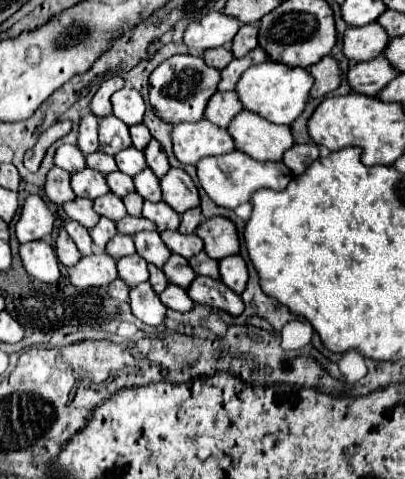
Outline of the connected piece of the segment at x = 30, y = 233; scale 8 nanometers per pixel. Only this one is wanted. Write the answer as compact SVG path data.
M28 196L20 220L16 222L16 238L20 244L32 242L32 240L46 240L52 234L54 216L48 210L46 202L40 196Z

